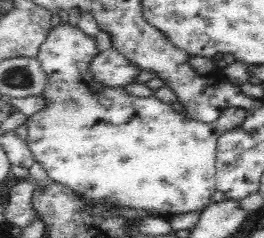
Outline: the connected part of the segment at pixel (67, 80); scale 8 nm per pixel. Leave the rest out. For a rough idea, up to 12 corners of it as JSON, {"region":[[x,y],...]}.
{"region":[[52,28],[25,123],[52,181],[169,222],[217,190],[210,124],[93,81],[96,40]]}

